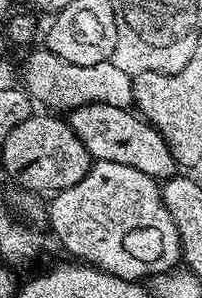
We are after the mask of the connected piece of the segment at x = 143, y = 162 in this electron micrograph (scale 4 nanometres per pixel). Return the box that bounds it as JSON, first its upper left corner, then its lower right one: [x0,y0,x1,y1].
[68,103,180,181]

